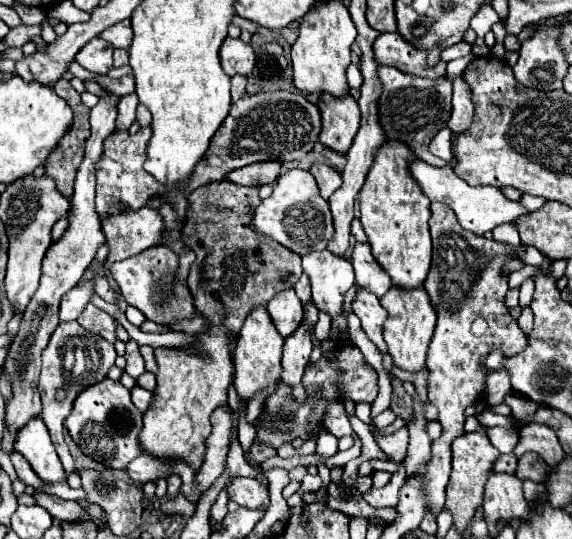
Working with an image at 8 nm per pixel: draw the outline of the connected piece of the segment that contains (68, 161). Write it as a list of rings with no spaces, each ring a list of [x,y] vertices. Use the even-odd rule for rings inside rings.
[[[59,80],[53,86],[53,90],[69,102],[69,106],[75,112],[75,122],[73,122],[73,128],[69,130],[69,134],[59,142],[55,152],[47,158],[45,174],[49,174],[49,178],[55,180],[57,190],[65,198],[71,198],[73,182],[75,182],[79,164],[85,156],[85,142],[89,140],[89,134],[91,134],[89,132],[89,112],[91,110],[81,102],[79,92],[75,92],[67,80]]]

